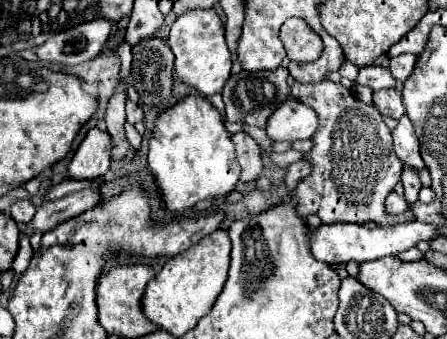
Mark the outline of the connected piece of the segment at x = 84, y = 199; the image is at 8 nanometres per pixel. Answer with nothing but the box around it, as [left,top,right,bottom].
[24,189,100,237]

